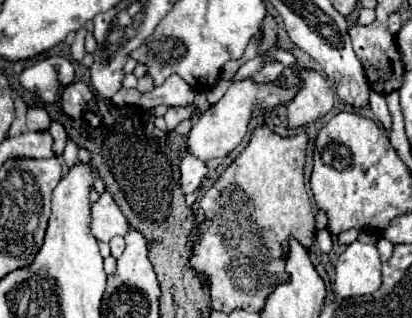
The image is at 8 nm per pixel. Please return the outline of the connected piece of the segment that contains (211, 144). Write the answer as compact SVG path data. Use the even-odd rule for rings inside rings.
M286 68L286 72L282 74L282 80L278 84L256 84L252 80L234 82L214 106L210 106L200 118L194 120L194 126L188 132L186 150L202 162L208 162L214 158L224 158L242 142L244 134L248 132L248 122L252 120L252 116L256 116L260 110L274 110L280 104L288 104L288 100L296 92L296 84L298 84L298 80L294 76L294 68Z

